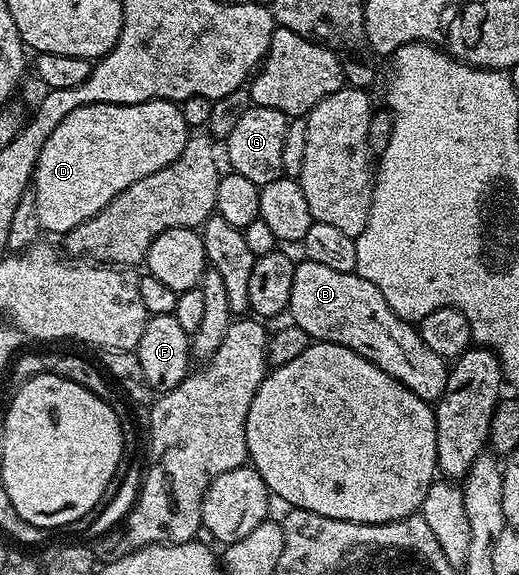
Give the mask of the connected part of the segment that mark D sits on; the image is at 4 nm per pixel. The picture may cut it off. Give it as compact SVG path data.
M148 100L142 104L84 104L71 110L71 114L51 130L51 136L43 142L37 163L33 165L31 191L42 229L58 234L75 230L75 226L99 214L99 210L103 210L111 198L127 190L127 186L175 162L175 158L183 154L183 146L190 135L180 107L171 100Z

